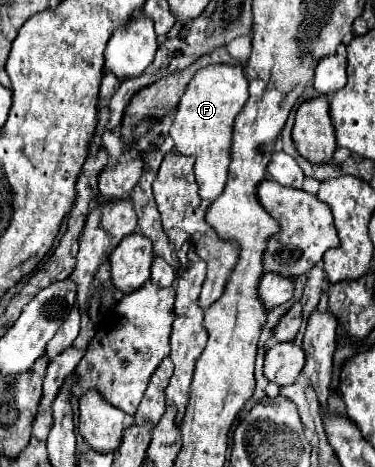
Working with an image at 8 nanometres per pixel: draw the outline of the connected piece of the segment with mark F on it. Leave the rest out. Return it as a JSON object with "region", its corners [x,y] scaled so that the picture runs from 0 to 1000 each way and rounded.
{"region":[[[573,137],[536,146],[499,180],[493,201],[467,240],[451,291],[461,296],[467,330],[520,334],[520,381],[531,394],[531,420],[573,428],[605,390],[611,360],[611,313],[621,257],[659,218],[659,167],[648,141]]]}

